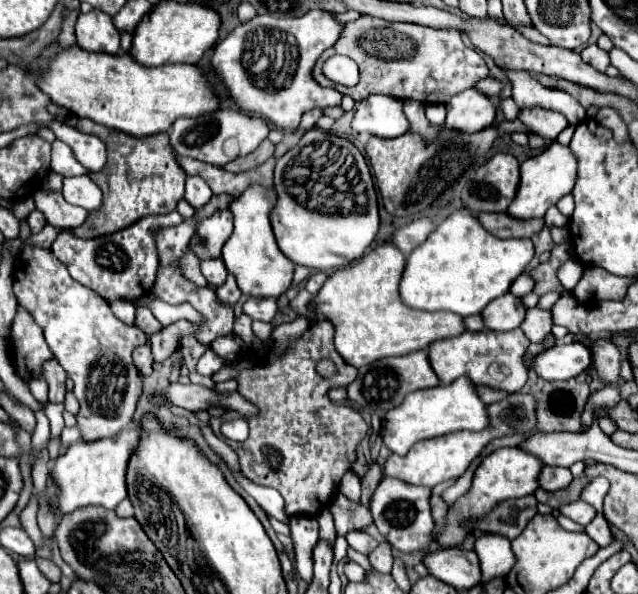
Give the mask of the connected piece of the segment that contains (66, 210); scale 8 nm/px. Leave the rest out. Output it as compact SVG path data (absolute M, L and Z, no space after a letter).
M35 191L33 193L33 201L35 201L35 207L47 217L47 223L55 225L55 227L79 227L85 223L85 217L87 213L79 213L79 207L73 207L69 205L63 197L61 197L61 191Z

